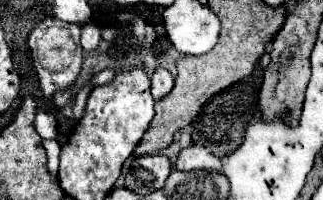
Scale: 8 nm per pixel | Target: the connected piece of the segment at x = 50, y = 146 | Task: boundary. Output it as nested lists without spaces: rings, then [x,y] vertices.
[[[45,139],[43,147],[47,151],[47,159],[49,159],[49,171],[53,171],[53,175],[57,175],[59,169],[59,153],[61,153],[61,145],[55,139]]]

